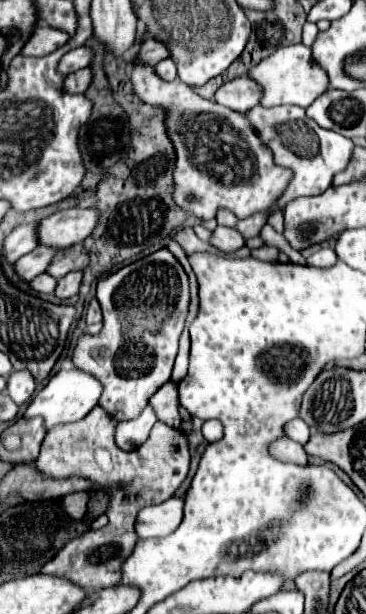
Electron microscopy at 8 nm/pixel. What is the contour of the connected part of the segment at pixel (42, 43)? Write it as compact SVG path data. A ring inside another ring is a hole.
M39 25L33 33L33 37L27 41L27 45L23 47L23 55L33 55L33 57L41 57L41 55L49 55L53 53L57 47L65 45L65 41L69 41L69 33L49 27L49 25Z

